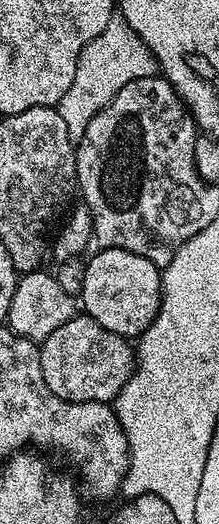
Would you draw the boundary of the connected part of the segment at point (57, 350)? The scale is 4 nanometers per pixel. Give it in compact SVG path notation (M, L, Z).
M76 313L65 325L49 333L39 347L45 385L70 403L111 403L135 371L136 352L126 338L109 333L86 313Z

